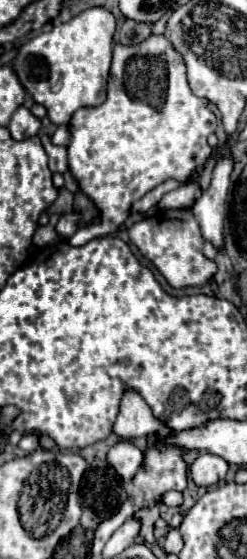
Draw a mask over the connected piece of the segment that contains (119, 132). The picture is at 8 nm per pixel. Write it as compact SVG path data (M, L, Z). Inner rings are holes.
M151 34L145 42L133 46L115 44L107 100L95 108L79 108L69 122L69 171L79 182L81 192L85 192L101 212L99 224L78 228L68 239L69 244L82 246L91 238L115 234L131 216L133 202L143 198L149 190L169 178L185 182L195 172L203 172L213 152L213 148L207 144L207 136L215 132L215 126L215 114L207 108L205 98L197 98L191 92L185 76L185 64L165 36Z

